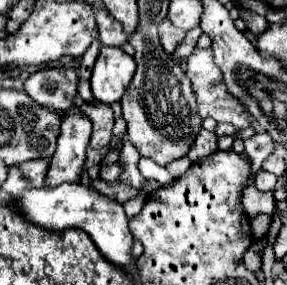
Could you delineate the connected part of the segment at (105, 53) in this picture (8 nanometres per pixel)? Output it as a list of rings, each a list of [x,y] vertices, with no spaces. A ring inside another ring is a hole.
[[[101,46],[91,76],[91,90],[95,100],[101,104],[111,104],[121,100],[125,88],[133,78],[135,68],[137,68],[135,60],[129,54],[125,54],[121,48]]]

